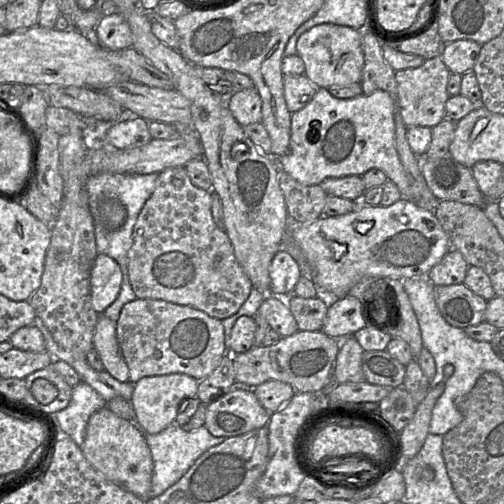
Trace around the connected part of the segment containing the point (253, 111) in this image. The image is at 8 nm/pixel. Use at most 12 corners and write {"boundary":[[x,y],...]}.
{"boundary":[[255,88],[233,91],[226,105],[242,127],[262,121]]}

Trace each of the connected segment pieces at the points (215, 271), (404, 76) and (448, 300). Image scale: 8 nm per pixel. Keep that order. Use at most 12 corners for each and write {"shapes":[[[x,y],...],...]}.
{"shapes":[[[185,166],[158,173],[129,249],[139,299],[223,320],[253,288]],[[441,56],[396,71],[407,127],[446,118],[450,74]],[[464,283],[436,286],[443,318],[463,329],[485,321],[487,301]]]}

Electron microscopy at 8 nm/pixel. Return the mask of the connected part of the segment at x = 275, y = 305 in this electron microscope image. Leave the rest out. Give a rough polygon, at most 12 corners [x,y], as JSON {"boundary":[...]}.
{"boundary":[[266,295],[257,313],[281,337],[298,331],[286,298]]}

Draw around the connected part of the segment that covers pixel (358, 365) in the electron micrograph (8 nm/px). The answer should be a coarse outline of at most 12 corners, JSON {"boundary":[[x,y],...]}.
{"boundary":[[354,336],[341,345],[333,367],[339,384],[365,381],[363,348]]}

